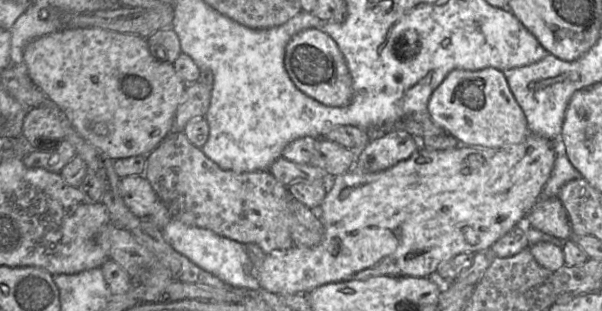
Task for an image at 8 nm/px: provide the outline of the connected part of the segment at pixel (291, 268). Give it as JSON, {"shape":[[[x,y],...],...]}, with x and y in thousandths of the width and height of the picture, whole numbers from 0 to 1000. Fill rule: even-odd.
{"shape":[[[880,428],[869,453],[829,476],[782,473],[762,466],[746,482],[714,482],[698,473],[684,502],[653,537],[623,556],[600,556],[585,543],[553,576],[553,598],[537,653],[525,678],[538,727],[535,775],[520,794],[488,788],[475,804],[455,804],[442,817],[435,855],[427,868],[434,926],[455,945],[510,945],[520,929],[553,907],[603,900],[618,887],[683,887],[713,891],[724,878],[729,855],[767,814],[792,817],[814,801],[832,762],[855,727],[869,720],[872,698],[887,656],[899,637],[900,608],[917,556],[927,473],[919,453]]]}

